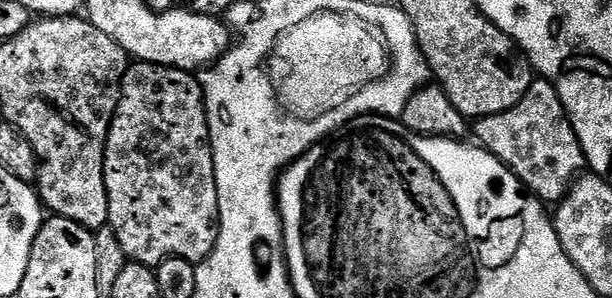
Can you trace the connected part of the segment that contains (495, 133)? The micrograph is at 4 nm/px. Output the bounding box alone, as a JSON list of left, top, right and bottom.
[472,80,587,204]

